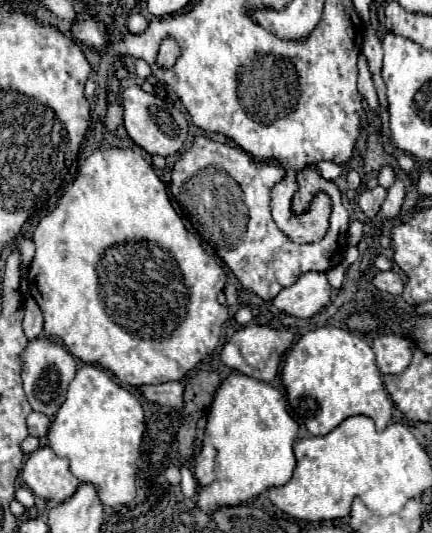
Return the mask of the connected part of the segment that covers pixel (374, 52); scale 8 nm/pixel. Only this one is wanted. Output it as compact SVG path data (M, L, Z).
M373 25L367 27L365 31L365 43L361 47L363 55L367 57L369 61L369 67L371 67L371 73L373 73L373 81L375 81L375 91L377 91L377 97L379 97L379 105L381 109L388 109L387 95L385 95L385 83L383 83L383 77L381 77L381 59L383 59L383 49L381 49L381 39L377 35L377 29Z

